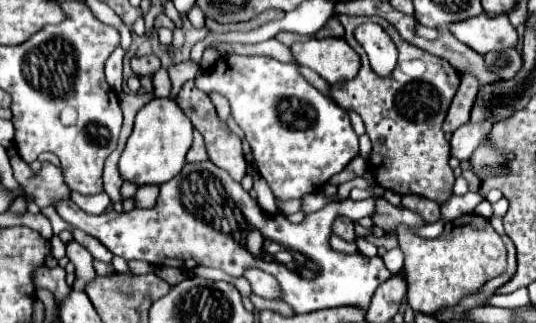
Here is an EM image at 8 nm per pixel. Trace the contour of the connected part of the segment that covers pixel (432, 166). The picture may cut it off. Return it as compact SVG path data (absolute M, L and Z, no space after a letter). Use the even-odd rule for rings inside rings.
M338 16L346 34L344 40L350 46L356 46L354 28L362 22L378 22L398 46L400 58L394 72L388 78L380 78L372 72L368 56L362 54L362 68L356 78L330 86L330 100L340 108L352 110L362 116L366 134L372 140L372 154L368 158L368 168L376 178L376 184L392 190L400 196L416 194L438 204L450 200L454 172L448 166L450 144L444 138L442 122L450 108L450 102L458 90L460 76L450 66L448 60L438 58L418 46L412 46L400 38L396 28L384 18L356 18L356 16Z

